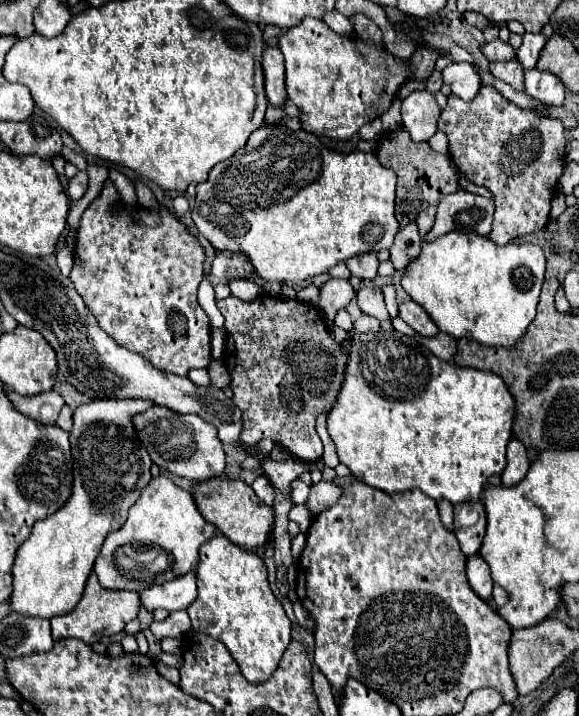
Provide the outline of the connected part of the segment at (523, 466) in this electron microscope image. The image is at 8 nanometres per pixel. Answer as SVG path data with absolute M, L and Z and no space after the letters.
M511 437L507 445L507 467L503 471L503 485L517 485L529 469L529 457L525 445L517 439Z

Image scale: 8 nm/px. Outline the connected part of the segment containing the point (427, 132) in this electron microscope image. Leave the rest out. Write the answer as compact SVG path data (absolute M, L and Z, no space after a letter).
M421 89L403 99L401 115L403 127L409 131L413 141L429 141L437 131L437 119L441 115L441 109L435 101L435 95L427 89Z

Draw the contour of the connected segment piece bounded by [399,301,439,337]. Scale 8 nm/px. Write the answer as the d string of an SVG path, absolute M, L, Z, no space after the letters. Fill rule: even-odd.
M415 301L401 303L401 305L399 305L399 315L401 315L401 319L403 319L413 331L417 331L417 333L423 335L423 337L433 337L433 335L439 333L437 325L435 325L433 319L427 315L427 311L425 311L419 303L415 303Z

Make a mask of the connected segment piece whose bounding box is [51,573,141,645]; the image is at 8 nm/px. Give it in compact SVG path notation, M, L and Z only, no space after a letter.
M95 573L89 575L85 591L81 601L75 605L75 609L71 613L65 613L63 617L53 617L51 619L51 629L53 629L53 639L59 641L63 637L75 637L85 641L87 645L93 645L95 641L99 641L99 635L103 635L103 631L107 629L109 633L117 634L123 631L125 625L137 617L137 611L141 607L139 595L135 591L111 591L111 589L103 589L95 577Z

